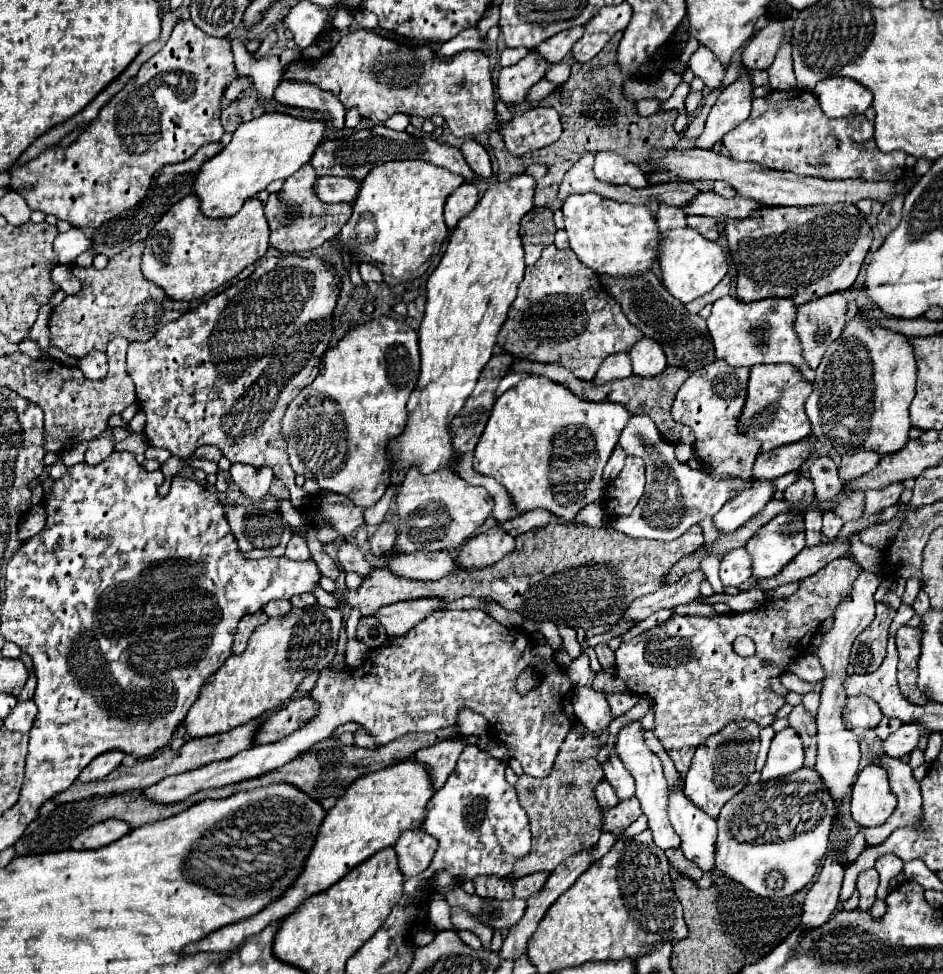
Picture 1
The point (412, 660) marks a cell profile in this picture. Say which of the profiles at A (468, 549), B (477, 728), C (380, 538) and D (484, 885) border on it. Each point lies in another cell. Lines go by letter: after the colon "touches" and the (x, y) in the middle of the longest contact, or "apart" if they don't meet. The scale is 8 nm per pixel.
A: apart
B: touches (476, 712)
C: apart
D: apart

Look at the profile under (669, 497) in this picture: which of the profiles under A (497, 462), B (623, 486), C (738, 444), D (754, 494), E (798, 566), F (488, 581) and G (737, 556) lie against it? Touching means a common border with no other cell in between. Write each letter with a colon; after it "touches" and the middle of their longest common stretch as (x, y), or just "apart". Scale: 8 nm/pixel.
A: touches (622, 429)
B: touches (644, 487)
C: touches (724, 479)
D: touches (722, 506)
E: apart
F: touches (649, 538)
G: apart

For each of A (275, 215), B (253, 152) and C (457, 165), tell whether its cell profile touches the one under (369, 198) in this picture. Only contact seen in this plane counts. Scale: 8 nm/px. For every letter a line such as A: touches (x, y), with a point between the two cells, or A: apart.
A: touches (346, 221)
B: apart
C: touches (418, 159)

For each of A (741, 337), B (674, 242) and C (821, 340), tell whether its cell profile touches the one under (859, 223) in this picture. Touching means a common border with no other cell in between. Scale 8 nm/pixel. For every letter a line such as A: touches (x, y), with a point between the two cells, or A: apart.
A: touches (767, 297)
B: touches (728, 256)
C: touches (820, 296)

